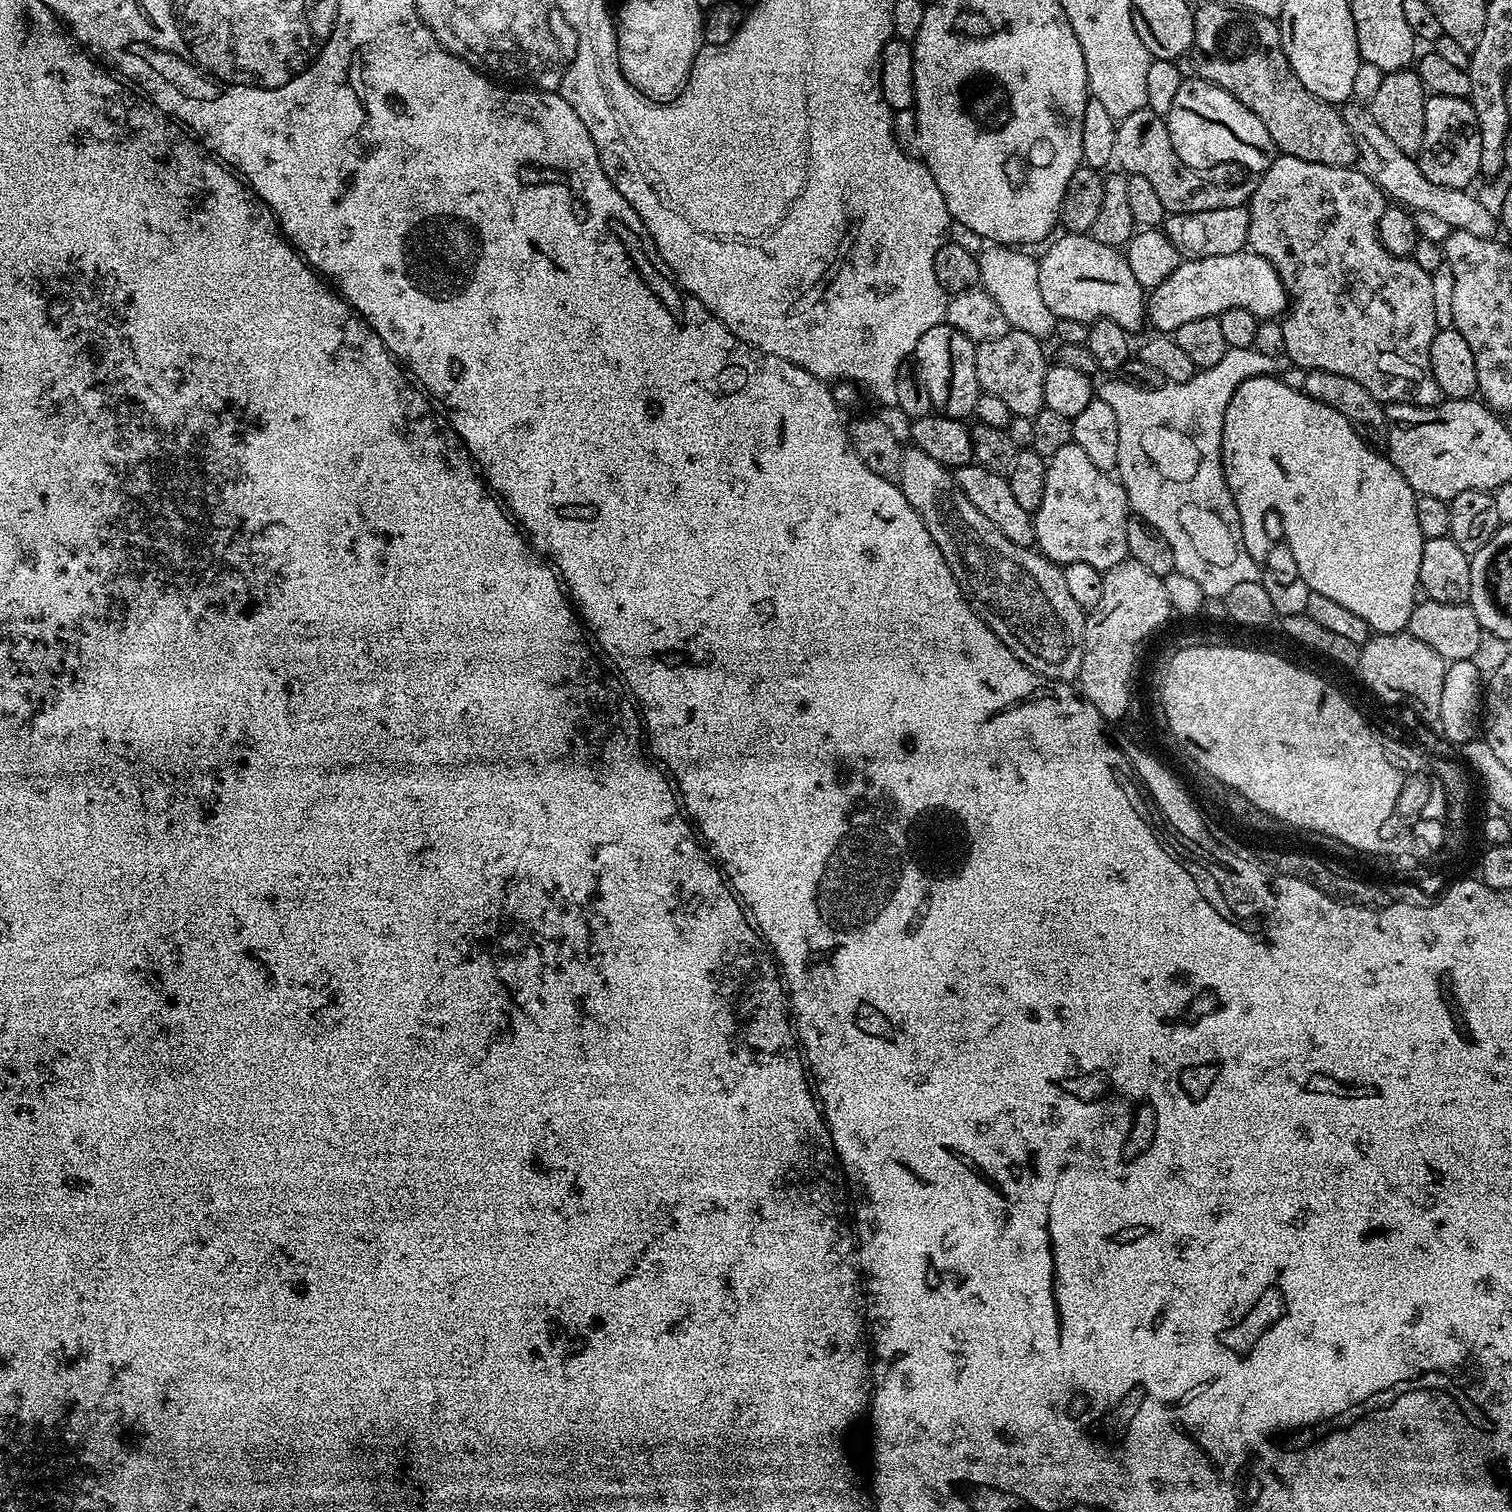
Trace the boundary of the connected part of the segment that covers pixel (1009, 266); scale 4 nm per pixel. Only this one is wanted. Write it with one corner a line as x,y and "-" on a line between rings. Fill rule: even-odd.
988,246
988,248
983,253
982,251
979,253
978,259
980,262
980,284
982,285
985,292
990,294
990,298
994,298
994,302
998,302
998,307
1002,309
1002,314
1006,314
1006,318
1008,319
1009,325
1012,328
1017,328
1018,330
1022,330
1026,334
1030,334
1031,336
1035,336
1037,338
1044,338
1044,335
1051,333
1056,326
1056,316
1054,313
1046,307
1046,301
1042,298
1042,289
1038,287
1038,260
1037,257
1034,255
1031,256
1031,251
1028,250
1021,250
1019,247
1016,246

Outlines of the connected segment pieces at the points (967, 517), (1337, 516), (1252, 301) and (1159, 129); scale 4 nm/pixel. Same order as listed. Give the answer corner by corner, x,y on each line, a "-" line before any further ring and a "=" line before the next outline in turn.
909,447
905,451
898,486
904,492
906,502
910,502
910,506
914,506
922,518
926,530
930,530
930,538
934,538
942,558
946,558
946,566
950,566
962,594
978,618
982,618
982,622
986,622
986,626
998,634
1001,642
1030,671
1052,680
1068,679
1079,664
1082,620
1086,613
1078,606
1078,602
1074,602
1070,589
1066,587
1063,567
1053,560
1047,560
1039,551
1023,548
1007,540
1002,530
998,530
998,526
994,526
994,522
990,522
990,518
986,518
986,514
982,514
982,510
978,510
978,506
974,506
966,494
962,494
956,485
955,475
944,465
934,462
930,454
922,454
922,450
=
1275,375
1250,378
1234,390
1234,398
1230,398
1230,406
1226,406
1226,418
1222,426
1222,450
1220,451
1220,465
1224,468
1224,477
1228,483
1230,494
1238,506
1238,518
1242,526
1242,542
1246,542
1246,554
1257,562
1264,562
1268,556
1268,524
1264,515
1271,508
1277,508
1284,515
1284,536
1288,539
1288,548
1296,559
1296,568
1299,579
1305,580
1309,588
1318,594
1326,594
1346,610
1358,614
1362,622
1366,622
1373,633
1402,632
1407,629
1408,619
1412,608
1418,603
1418,585
1420,582
1420,563
1424,549
1424,535
1418,530
1418,514
1416,513
1416,497
1418,493
1402,478
1402,474
1392,463
1387,455
1375,452
1369,441
1358,431
1355,424
1350,423
1338,410
1330,410
1330,406
1322,406
1322,402
1314,402
1303,390
1286,386
=
1251,250
1235,252
1234,254
1218,254
1218,258
1198,258
1197,260
1184,260
1162,282
1162,286
1151,289
1146,296
1146,320
1149,325
1153,324
1155,331
1160,334
1174,334
1178,326
1186,322
1194,322
1194,318
1206,318
1207,316
1219,317
1226,310
1241,308
1250,310
1258,318
1276,318
1287,309
1290,301
1288,291
1278,278
1274,266
1266,258
=
1148,107
1134,110
1134,114
1117,123
1114,160
1119,171
1128,176
1146,178
1146,182
1154,186
1158,199
1161,200
1164,211
1168,214
1181,216
1198,214
1202,210
1222,210
1226,206
1244,206
1252,198
1251,183
1232,184
1229,188
1215,188
1212,184
1203,184
1200,181
1201,173
1197,169
1188,168
1180,163
1178,154
1174,150
1174,142
1170,142
1167,119
1154,114

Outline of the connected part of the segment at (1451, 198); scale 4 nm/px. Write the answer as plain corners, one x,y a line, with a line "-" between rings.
1348,102
1343,105
1342,115
1346,122
1346,130
1350,130
1356,143
1359,167
1383,190
1389,201
1413,213
1435,214
1439,220
1446,222
1450,230
1454,228
1466,230
1466,234
1475,234
1476,237
1487,240
1497,235
1497,213
1491,208
1482,206
1479,195
1472,193
1471,196
1468,188
1434,186
1434,182
1430,182
1430,178
1422,174
1419,163
1402,150
1398,150
1398,146
1394,146
1390,138
1386,138
1386,132
1378,126
1378,122
1374,122
1371,107
1360,102

